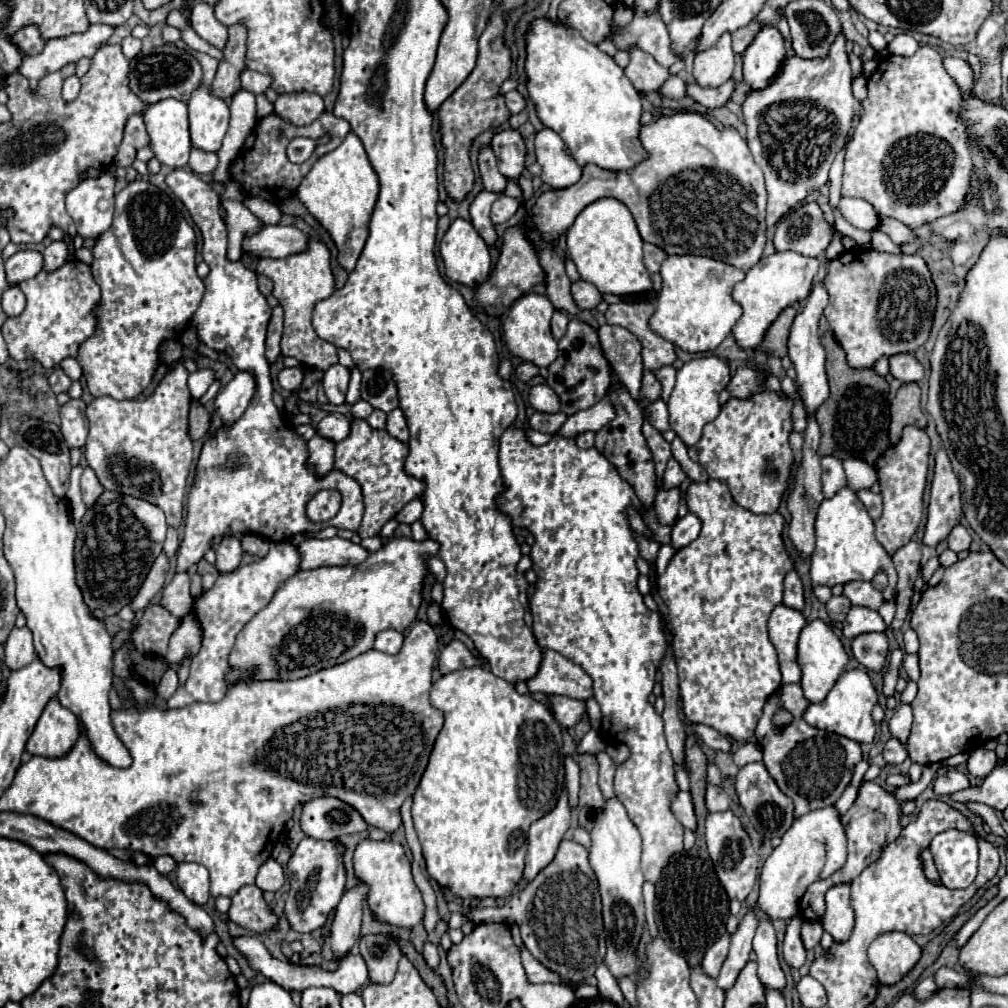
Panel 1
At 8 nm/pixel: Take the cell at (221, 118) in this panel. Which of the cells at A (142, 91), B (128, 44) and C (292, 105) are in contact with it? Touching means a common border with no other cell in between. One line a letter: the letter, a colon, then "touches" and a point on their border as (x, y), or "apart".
A: touches (192, 93)
B: apart
C: apart

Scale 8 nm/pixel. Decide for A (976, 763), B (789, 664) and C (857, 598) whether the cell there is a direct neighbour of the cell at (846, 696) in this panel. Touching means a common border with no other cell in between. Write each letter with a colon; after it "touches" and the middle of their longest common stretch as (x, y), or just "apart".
A: apart
B: apart
C: apart

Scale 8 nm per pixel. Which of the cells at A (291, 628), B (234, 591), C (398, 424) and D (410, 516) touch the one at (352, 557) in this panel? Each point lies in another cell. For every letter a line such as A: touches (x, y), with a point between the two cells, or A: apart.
A: touches (336, 565)
B: touches (299, 556)
C: apart
D: apart

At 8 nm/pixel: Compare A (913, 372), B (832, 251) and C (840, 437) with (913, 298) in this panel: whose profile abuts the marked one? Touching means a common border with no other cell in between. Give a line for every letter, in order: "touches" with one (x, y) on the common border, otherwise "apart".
A: touches (901, 352)
B: touches (837, 256)
C: touches (844, 352)

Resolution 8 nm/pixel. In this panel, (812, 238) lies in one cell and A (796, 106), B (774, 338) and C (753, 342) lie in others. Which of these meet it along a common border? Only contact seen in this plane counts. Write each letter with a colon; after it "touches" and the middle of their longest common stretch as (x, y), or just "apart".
A: touches (779, 220)
B: apart
C: touches (797, 253)

